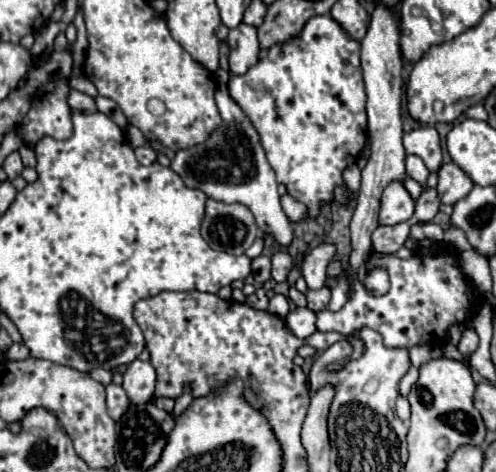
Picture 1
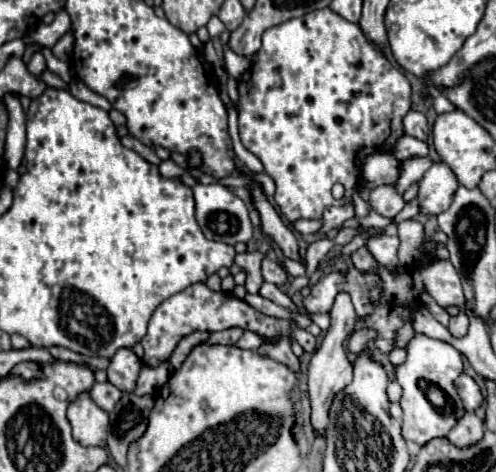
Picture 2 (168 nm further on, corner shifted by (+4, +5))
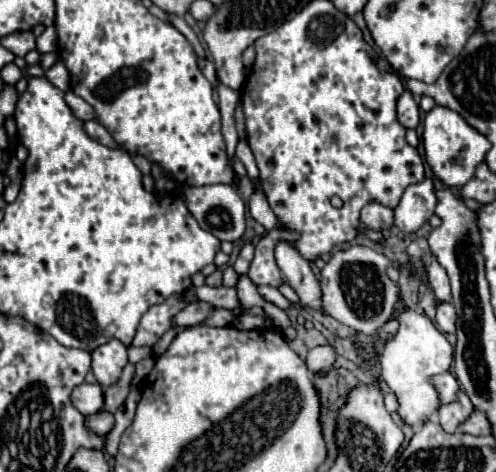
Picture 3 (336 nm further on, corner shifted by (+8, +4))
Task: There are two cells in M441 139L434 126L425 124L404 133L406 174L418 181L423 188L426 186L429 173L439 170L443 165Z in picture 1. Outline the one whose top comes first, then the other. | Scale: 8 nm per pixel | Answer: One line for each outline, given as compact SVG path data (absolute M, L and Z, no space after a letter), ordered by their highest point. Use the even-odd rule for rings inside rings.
M423 124L404 133L404 150L407 154L421 157L429 173L432 173L443 165L441 139L434 126Z
M406 154L404 163L407 176L418 181L424 188L427 183L429 171L422 158L416 155Z

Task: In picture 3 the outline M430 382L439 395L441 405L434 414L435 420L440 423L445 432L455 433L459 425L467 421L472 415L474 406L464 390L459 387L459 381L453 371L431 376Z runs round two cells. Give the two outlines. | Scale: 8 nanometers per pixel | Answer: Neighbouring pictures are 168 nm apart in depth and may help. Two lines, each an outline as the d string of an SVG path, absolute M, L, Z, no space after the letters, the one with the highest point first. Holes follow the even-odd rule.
M453 371L431 376L430 382L436 389L441 404L452 403L456 400L456 392L459 392L461 387L459 387L459 381Z
M463 389L456 392L456 400L452 403L441 404L434 414L435 420L440 423L441 429L445 432L455 433L459 425L467 421L468 417L475 412L470 398L466 396Z

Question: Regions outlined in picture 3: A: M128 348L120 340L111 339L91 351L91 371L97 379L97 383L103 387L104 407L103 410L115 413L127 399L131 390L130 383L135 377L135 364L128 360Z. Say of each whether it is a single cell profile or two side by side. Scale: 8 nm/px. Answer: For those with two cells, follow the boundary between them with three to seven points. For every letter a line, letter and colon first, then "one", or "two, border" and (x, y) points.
A: two, border (129, 362), (112, 384), (103, 387)

